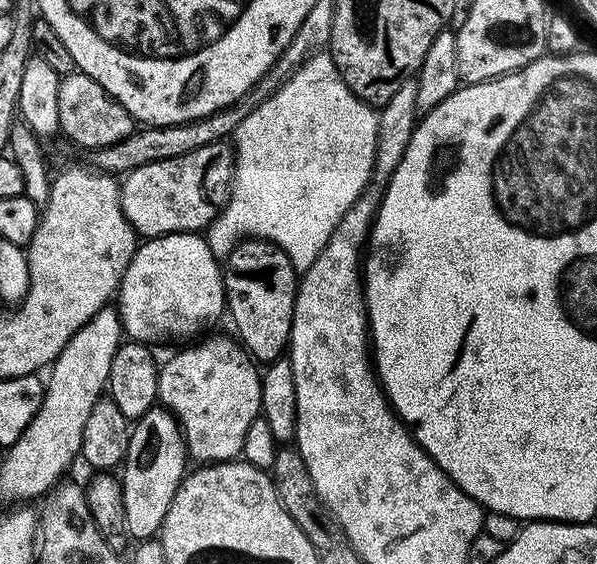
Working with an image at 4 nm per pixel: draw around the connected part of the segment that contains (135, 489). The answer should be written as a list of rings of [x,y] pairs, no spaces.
[[[162,406],[147,411],[132,427],[128,452],[123,461],[122,501],[125,502],[124,529],[135,540],[152,539],[161,529],[175,492],[187,472],[187,444],[182,425]]]

